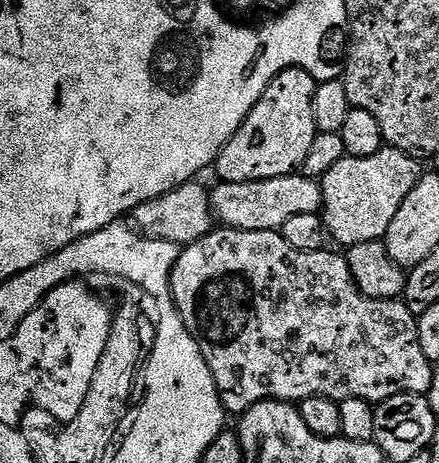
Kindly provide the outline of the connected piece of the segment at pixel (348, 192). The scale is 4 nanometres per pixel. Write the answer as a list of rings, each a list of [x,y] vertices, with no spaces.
[[[384,148],[378,150],[373,156],[364,158],[352,158],[350,156],[342,158],[321,180],[323,187],[323,223],[327,225],[328,235],[335,238],[343,245],[343,248],[350,248],[357,244],[366,242],[377,242],[386,239],[389,232],[389,224],[393,224],[393,216],[397,216],[397,208],[405,204],[405,196],[413,192],[413,188],[418,184],[421,177],[420,159],[401,152],[394,148]]]

